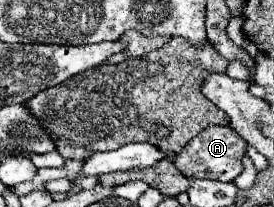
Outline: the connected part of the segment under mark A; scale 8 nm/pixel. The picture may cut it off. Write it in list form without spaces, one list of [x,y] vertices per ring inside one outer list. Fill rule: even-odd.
[[[210,126],[202,130],[186,148],[174,158],[176,168],[188,178],[210,178],[220,182],[232,182],[242,172],[242,156],[246,152],[246,140],[242,140],[230,126]]]

